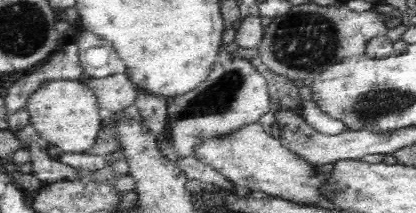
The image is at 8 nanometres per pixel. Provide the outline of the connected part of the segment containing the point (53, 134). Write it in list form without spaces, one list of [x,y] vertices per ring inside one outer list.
[[[49,78],[42,81],[24,101],[33,132],[55,145],[61,152],[84,153],[94,144],[98,129],[102,126],[102,111],[95,92],[80,80]]]

